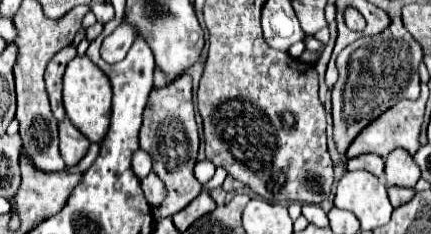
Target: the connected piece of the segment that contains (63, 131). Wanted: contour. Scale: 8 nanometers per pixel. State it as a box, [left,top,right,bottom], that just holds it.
[59,118,89,166]

